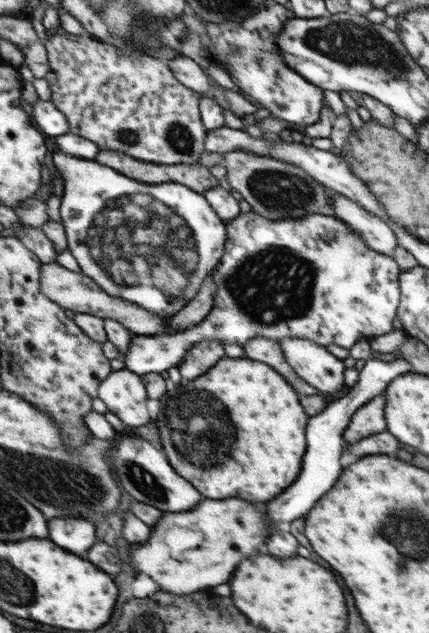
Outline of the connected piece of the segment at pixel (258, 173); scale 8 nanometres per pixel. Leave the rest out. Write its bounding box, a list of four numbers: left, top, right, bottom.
[221,150,333,219]

